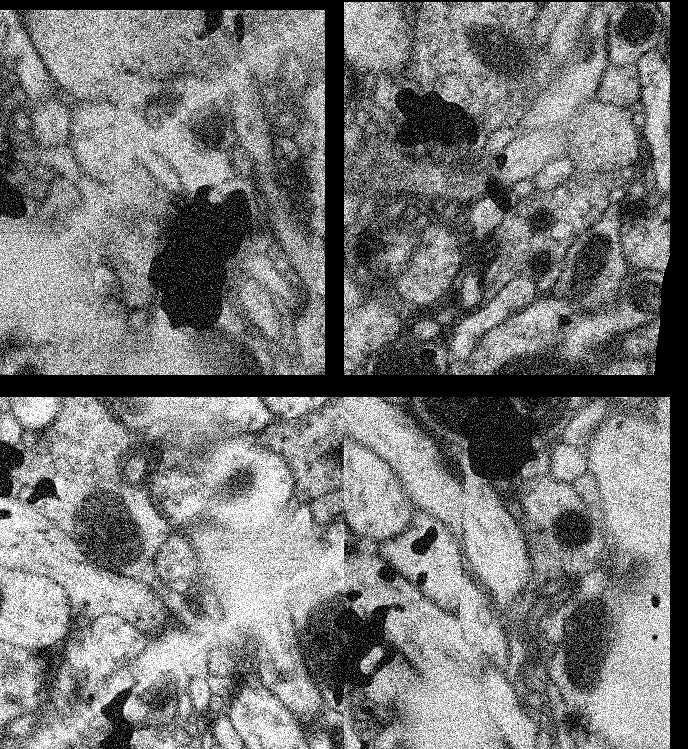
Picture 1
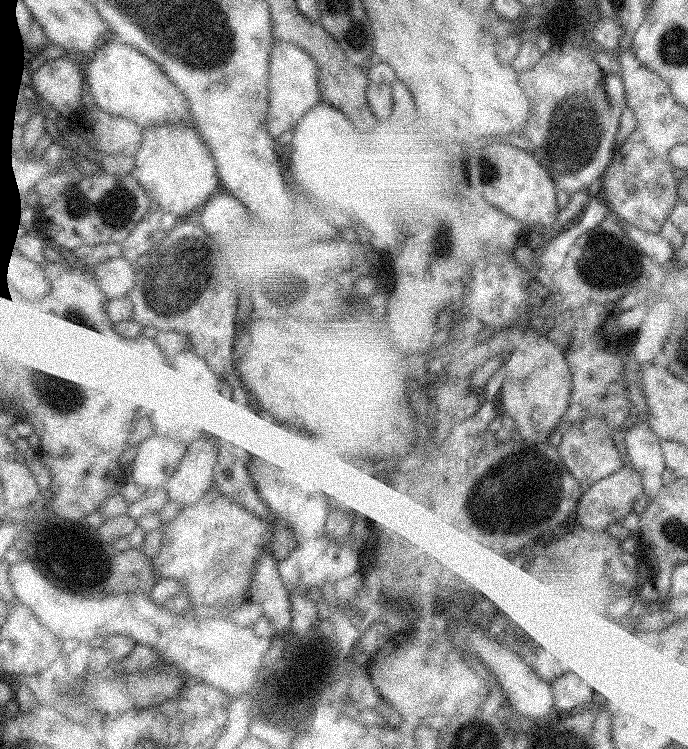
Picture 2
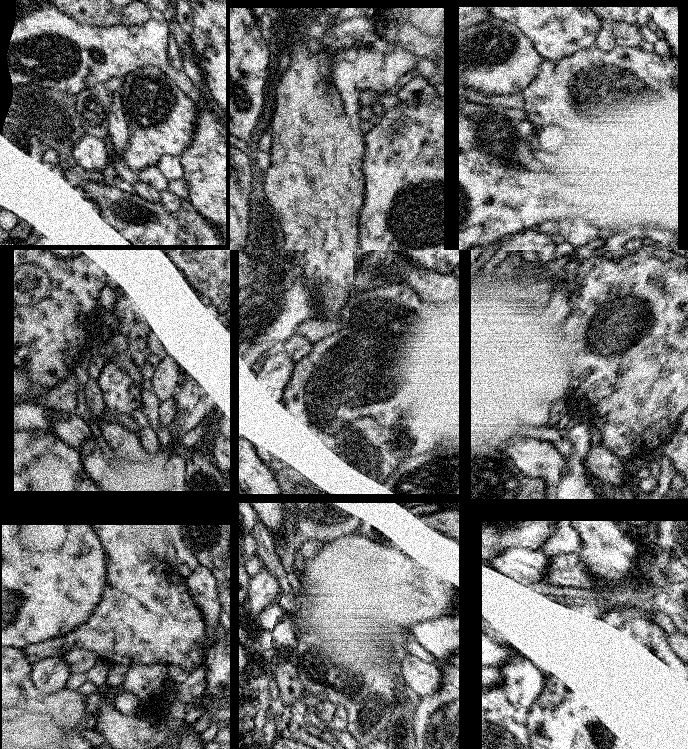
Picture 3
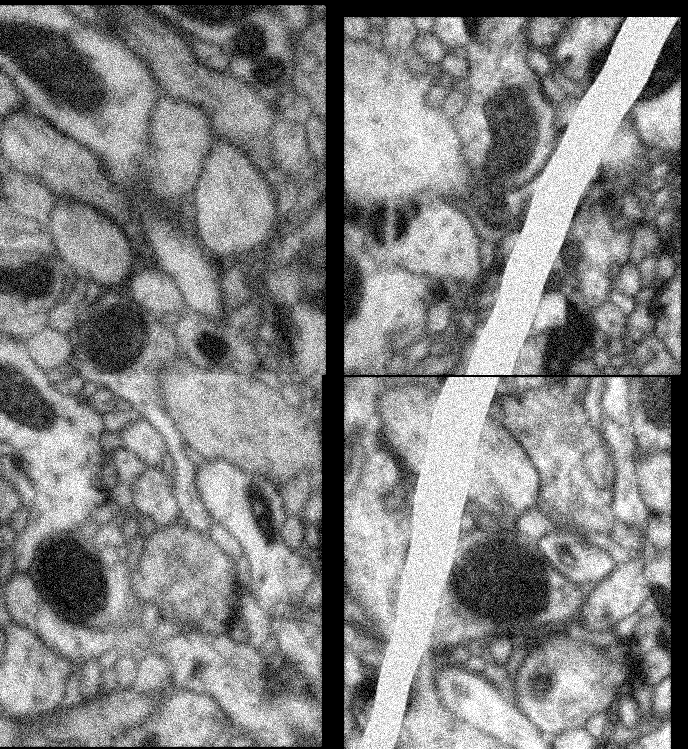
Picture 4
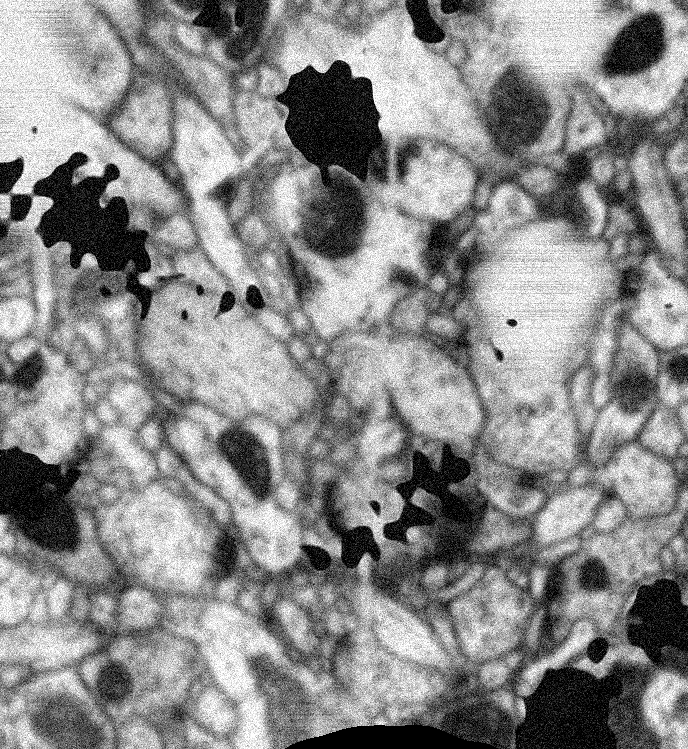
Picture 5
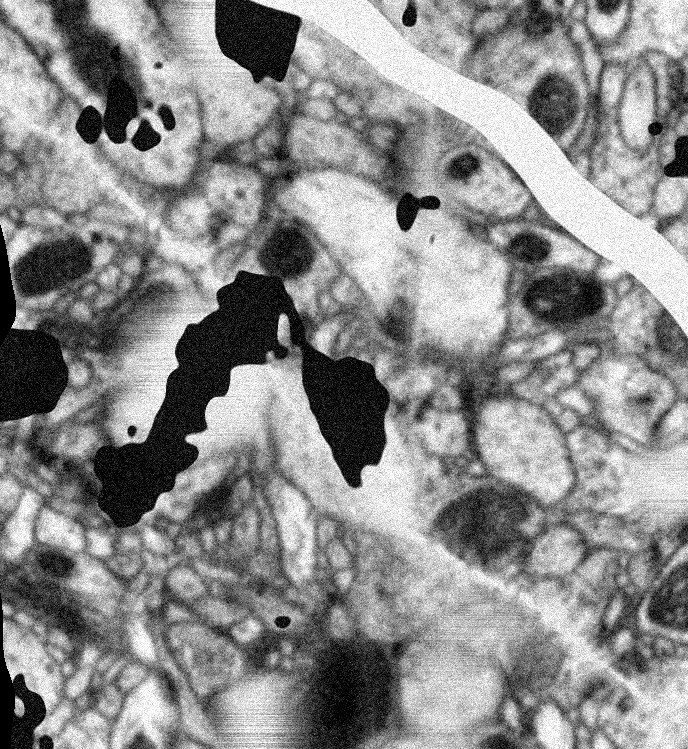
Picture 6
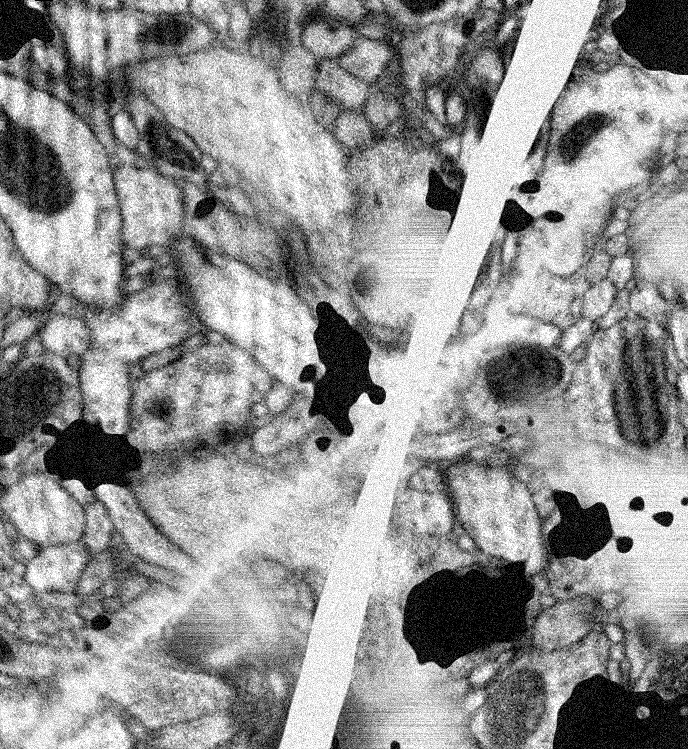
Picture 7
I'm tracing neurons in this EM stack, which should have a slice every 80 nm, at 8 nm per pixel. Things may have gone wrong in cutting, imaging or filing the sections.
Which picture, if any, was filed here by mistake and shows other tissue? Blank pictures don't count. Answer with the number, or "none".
3

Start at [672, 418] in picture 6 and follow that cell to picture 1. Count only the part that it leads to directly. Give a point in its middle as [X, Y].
[621, 87]

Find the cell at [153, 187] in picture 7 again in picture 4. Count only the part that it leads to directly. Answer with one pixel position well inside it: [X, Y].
[179, 138]

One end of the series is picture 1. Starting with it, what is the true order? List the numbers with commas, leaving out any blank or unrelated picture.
1, 5, 4, 2, 7, 6

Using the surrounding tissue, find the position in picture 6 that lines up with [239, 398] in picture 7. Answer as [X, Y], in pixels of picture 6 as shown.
[303, 283]

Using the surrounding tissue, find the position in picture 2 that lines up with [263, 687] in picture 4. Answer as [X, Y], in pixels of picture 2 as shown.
[282, 682]

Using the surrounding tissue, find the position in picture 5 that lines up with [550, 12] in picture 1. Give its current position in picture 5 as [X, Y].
[599, 361]

